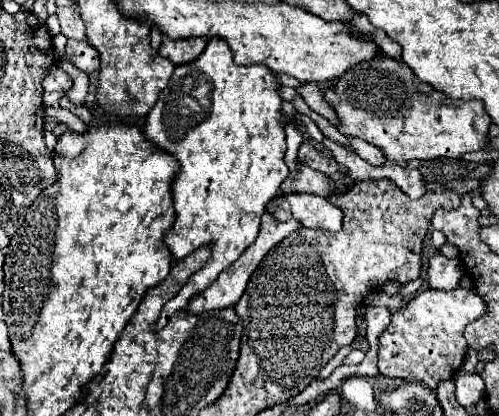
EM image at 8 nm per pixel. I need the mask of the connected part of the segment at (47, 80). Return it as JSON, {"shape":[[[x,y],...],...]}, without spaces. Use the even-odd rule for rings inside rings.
{"shape":[[[54,63],[52,71],[42,79],[44,91],[68,91],[72,87],[72,79]]]}

